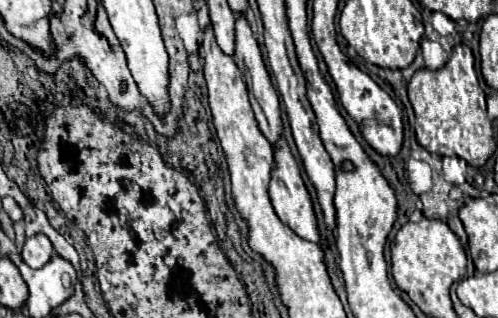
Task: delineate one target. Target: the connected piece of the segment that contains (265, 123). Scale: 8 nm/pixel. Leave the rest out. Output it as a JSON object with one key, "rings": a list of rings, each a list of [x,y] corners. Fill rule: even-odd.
{"rings":[[[237,16],[235,20],[235,54],[233,54],[239,70],[243,72],[243,78],[247,82],[247,90],[249,90],[249,100],[251,100],[251,106],[253,106],[253,112],[255,112],[255,118],[259,122],[259,128],[261,132],[265,134],[265,138],[273,144],[277,140],[277,136],[281,134],[281,112],[279,112],[279,96],[271,84],[271,78],[269,78],[269,72],[265,68],[265,62],[263,62],[263,56],[261,56],[261,50],[259,50],[259,44],[253,36],[253,28],[251,28],[251,22],[247,20],[247,16]]]}

